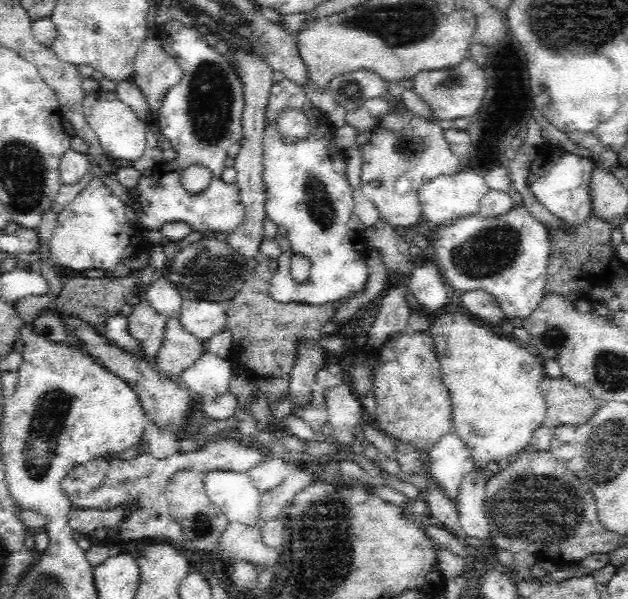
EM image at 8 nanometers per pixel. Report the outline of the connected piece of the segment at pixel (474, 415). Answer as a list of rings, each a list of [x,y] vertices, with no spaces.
[[[445,311],[443,315],[433,319],[433,325],[429,327],[427,333],[431,333],[433,337],[435,351],[439,355],[441,379],[451,395],[455,433],[471,453],[475,467],[487,471],[489,463],[515,461],[519,453],[527,453],[535,429],[543,427],[543,421],[547,417],[547,403],[539,389],[539,385],[547,377],[541,359],[533,357],[527,349],[519,347],[517,343],[499,337],[497,333],[493,333],[489,325],[479,323],[467,311],[457,311],[457,313]]]

